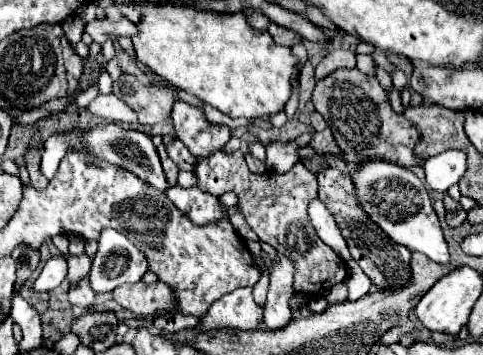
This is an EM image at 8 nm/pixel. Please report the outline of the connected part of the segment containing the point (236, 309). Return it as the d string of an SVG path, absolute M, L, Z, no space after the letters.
M243 287L215 301L201 319L199 329L217 329L217 327L257 329L257 325L261 323L261 313L263 309L257 307L253 301L253 289Z

